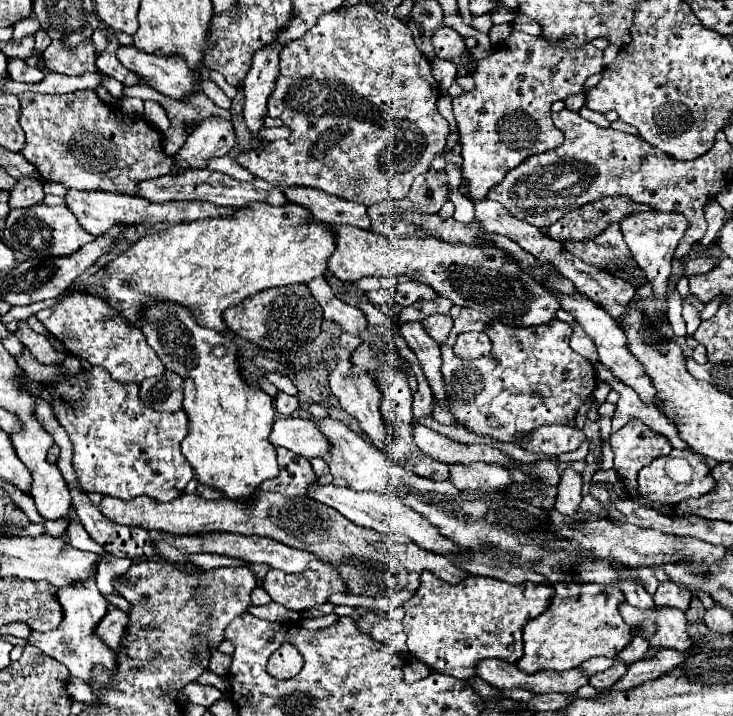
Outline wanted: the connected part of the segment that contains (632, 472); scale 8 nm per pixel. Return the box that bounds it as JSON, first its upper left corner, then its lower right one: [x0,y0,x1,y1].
[609,419,673,505]

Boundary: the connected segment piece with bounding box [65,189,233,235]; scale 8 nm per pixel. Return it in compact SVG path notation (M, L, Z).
M69 189L65 195L65 205L73 211L79 225L91 235L103 235L109 227L117 223L135 225L135 223L179 223L179 221L195 221L205 217L225 217L231 215L231 207L219 207L209 201L167 201L167 203L149 203L149 199L137 199L133 195L105 193L105 191L77 191Z

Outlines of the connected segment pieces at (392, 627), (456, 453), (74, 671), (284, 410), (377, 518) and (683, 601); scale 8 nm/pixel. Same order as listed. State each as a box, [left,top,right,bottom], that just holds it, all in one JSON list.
[[371,619,403,641],[413,421,511,465],[28,581,117,685],[275,391,299,417],[309,483,461,553],[653,581,691,611]]

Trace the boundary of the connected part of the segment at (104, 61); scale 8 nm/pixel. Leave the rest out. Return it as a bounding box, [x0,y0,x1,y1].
[95,45,139,85]

